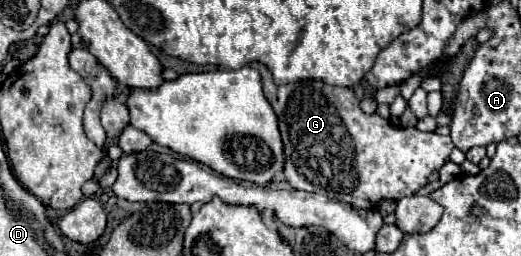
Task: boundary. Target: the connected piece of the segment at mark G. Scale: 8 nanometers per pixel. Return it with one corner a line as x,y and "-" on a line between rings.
253,62
251,66
259,70
263,78
265,98
271,102
277,114
285,152
283,174
295,190
319,192
357,208
377,208
383,198
401,200
403,196
411,196
413,192
423,188
427,184
429,174
433,170
439,170
449,160
449,154
455,148
449,136
421,132
417,128
395,128
379,114
365,114
359,108
359,100
355,98
353,88
329,86
321,80
303,80
295,84
277,86
265,64

